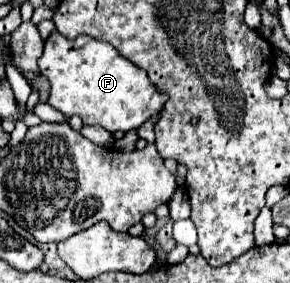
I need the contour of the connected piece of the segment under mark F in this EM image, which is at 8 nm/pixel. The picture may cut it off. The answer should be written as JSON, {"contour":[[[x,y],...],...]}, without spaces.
{"contour":[[[57,30],[45,40],[45,50],[39,60],[39,70],[51,82],[49,104],[67,118],[77,114],[83,124],[99,124],[109,132],[129,132],[139,128],[147,118],[161,112],[167,94],[151,84],[145,70],[125,60],[111,44],[91,36],[67,40]]]}

